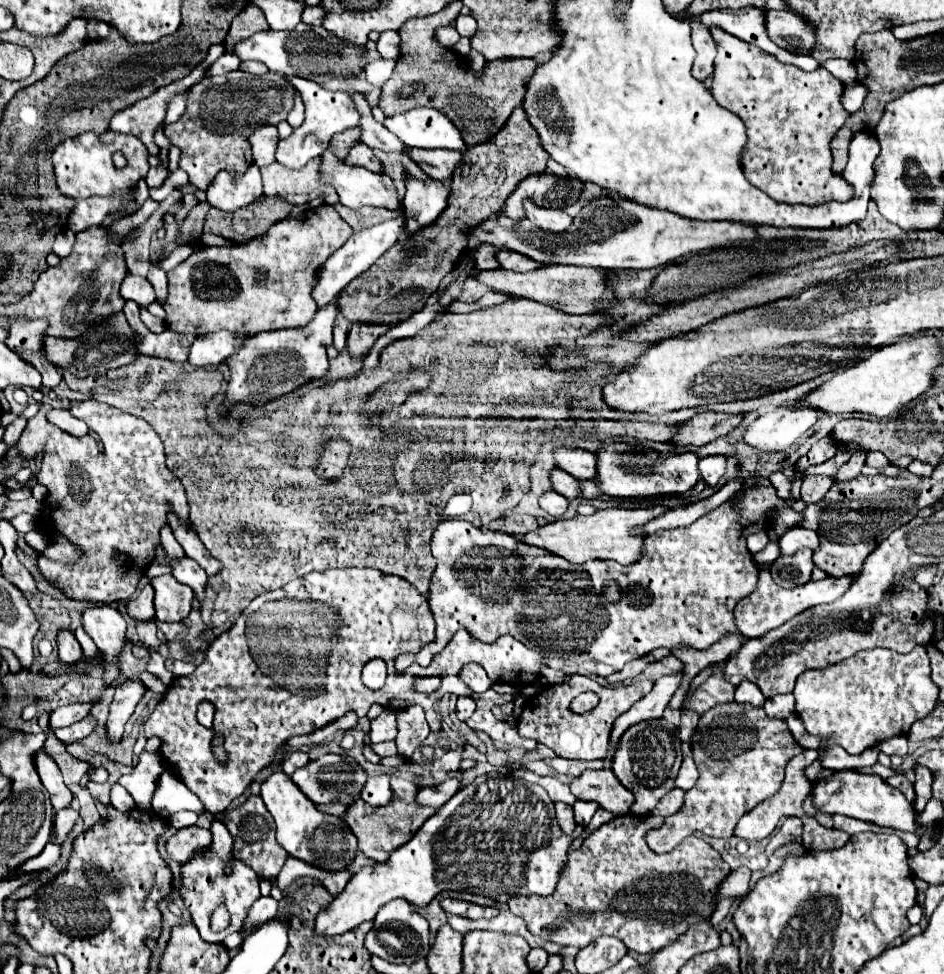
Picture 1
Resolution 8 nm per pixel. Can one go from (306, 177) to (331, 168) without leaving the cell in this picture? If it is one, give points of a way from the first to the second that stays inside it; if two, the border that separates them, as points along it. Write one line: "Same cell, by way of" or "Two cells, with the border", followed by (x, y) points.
Two cells, with the border (322, 157), (322, 164), (319, 170), (320, 181), (335, 188), (335, 192), (339, 195), (339, 203)

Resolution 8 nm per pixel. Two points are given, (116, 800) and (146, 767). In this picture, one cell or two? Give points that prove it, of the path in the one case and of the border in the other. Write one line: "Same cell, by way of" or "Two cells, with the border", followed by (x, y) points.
Two cells, with the border (118, 783), (131, 794), (137, 809)

